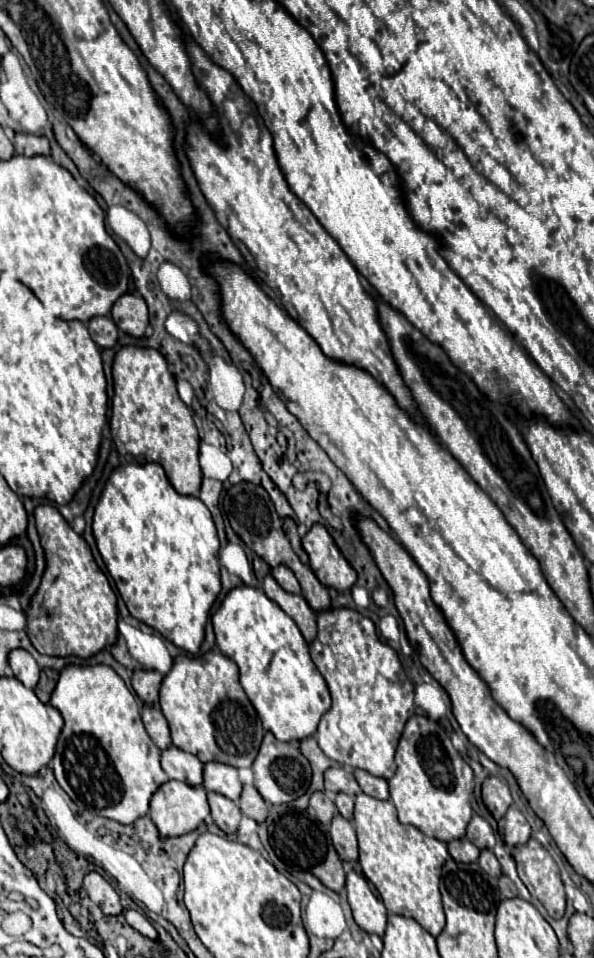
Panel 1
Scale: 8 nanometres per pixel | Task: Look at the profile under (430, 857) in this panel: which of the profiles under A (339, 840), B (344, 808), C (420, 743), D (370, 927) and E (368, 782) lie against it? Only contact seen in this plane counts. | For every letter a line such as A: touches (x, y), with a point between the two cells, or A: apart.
A: touches (357, 840)
B: touches (353, 808)
C: touches (414, 825)
D: touches (376, 889)
E: touches (374, 797)

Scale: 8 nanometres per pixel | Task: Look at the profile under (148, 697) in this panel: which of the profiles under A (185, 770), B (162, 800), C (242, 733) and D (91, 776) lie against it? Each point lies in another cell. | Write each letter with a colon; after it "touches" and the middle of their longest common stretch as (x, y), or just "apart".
A: apart
B: apart
C: touches (159, 690)
D: touches (139, 699)

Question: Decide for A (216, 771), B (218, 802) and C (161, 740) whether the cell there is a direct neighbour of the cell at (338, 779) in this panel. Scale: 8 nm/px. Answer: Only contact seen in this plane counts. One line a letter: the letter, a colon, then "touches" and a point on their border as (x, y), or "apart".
A: apart
B: apart
C: apart

